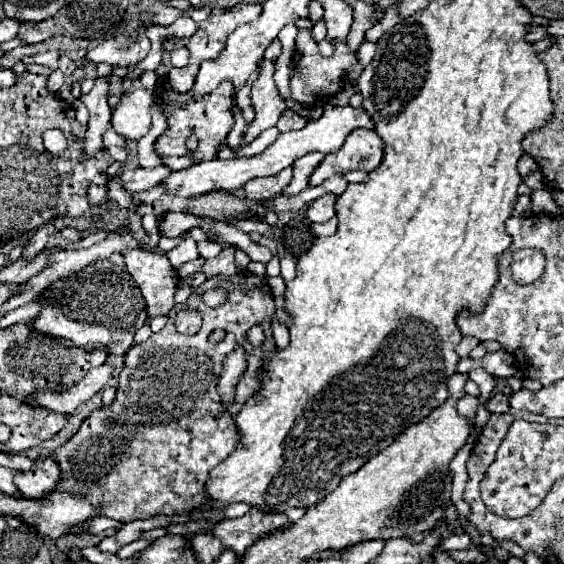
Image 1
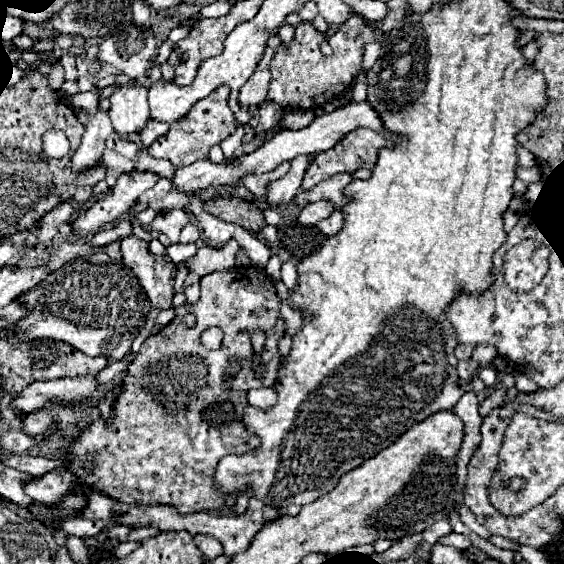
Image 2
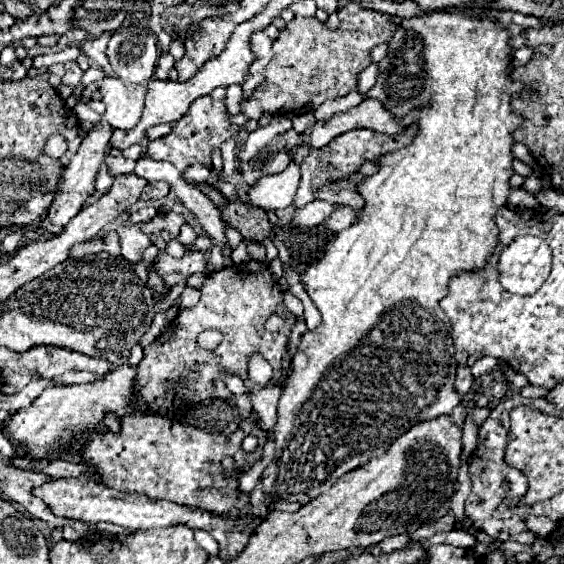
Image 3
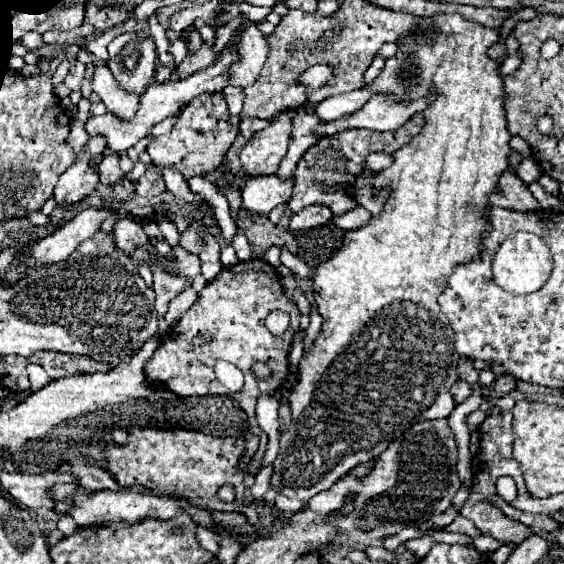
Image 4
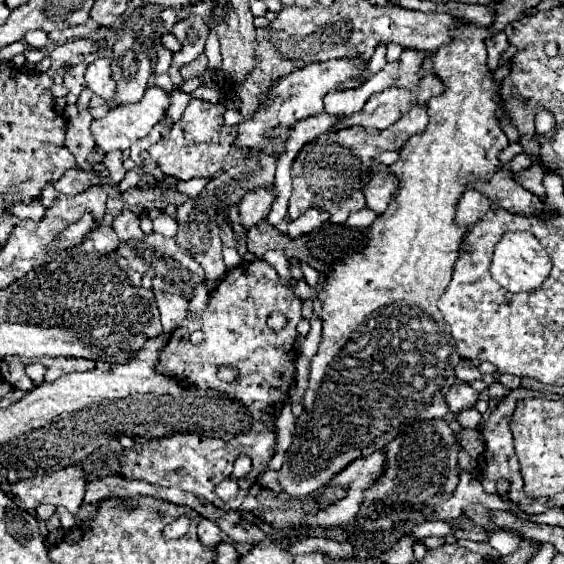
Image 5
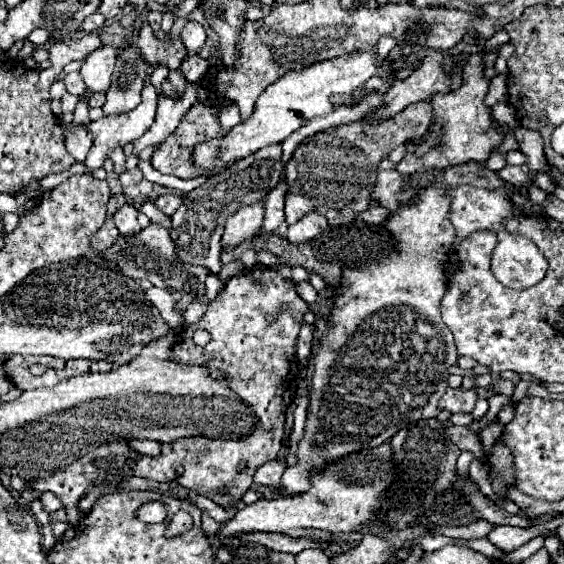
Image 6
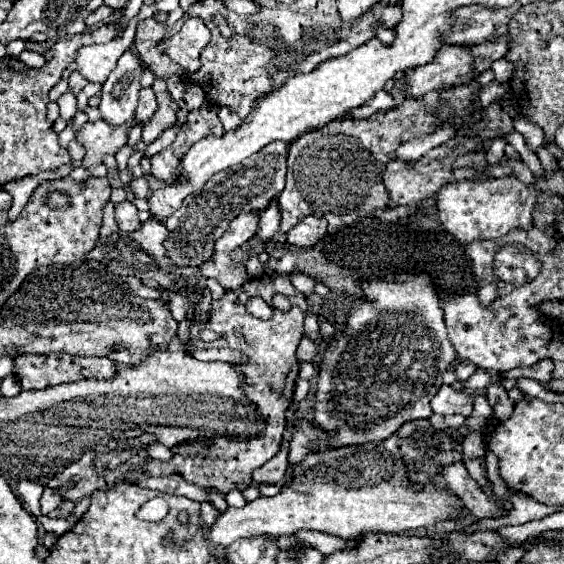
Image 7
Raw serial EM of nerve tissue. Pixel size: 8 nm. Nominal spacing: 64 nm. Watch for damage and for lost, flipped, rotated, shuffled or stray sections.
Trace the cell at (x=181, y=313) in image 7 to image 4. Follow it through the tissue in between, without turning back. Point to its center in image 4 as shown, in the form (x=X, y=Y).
(x=173, y=268)

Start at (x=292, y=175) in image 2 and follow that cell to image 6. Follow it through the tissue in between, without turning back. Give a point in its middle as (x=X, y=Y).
(x=250, y=219)

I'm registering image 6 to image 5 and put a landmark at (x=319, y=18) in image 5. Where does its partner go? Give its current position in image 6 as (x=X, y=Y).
(x=319, y=18)

